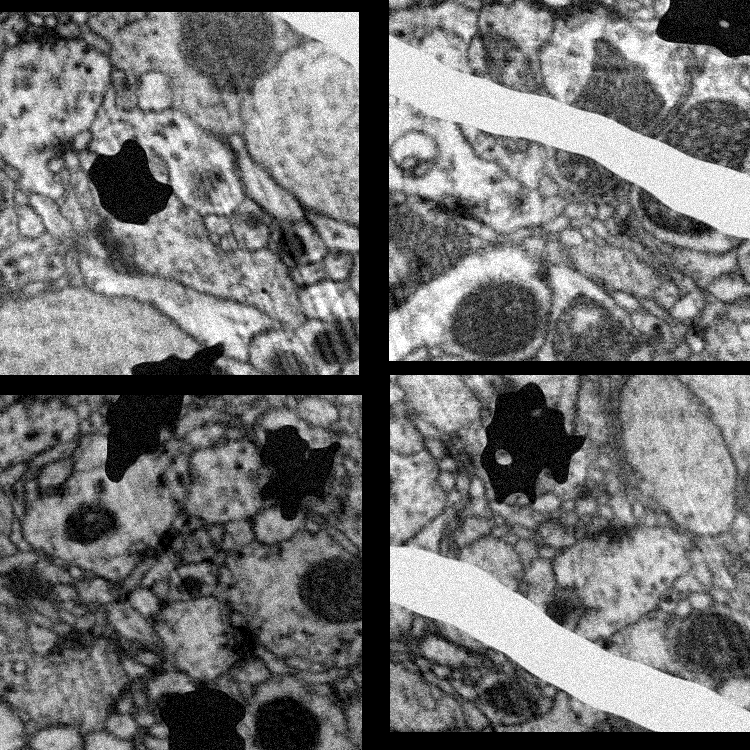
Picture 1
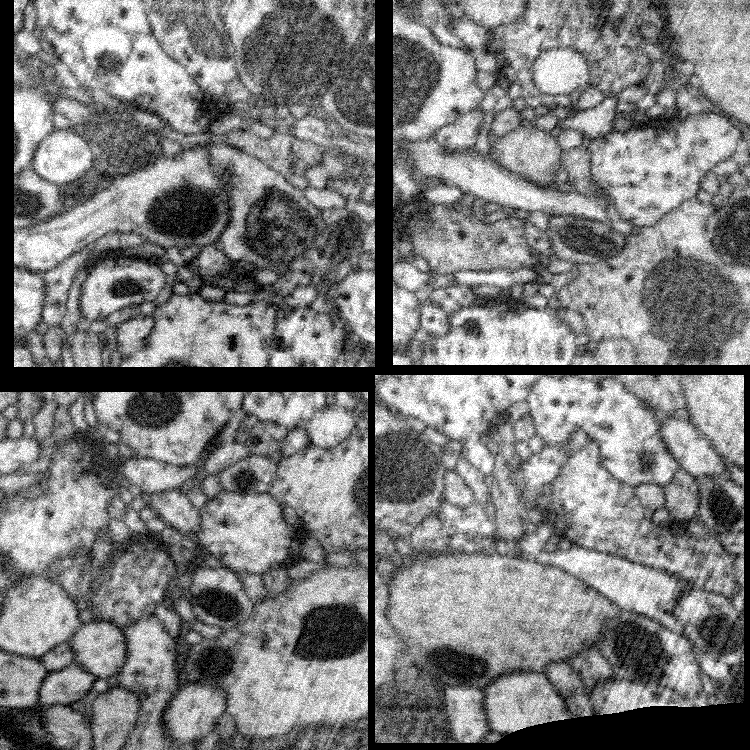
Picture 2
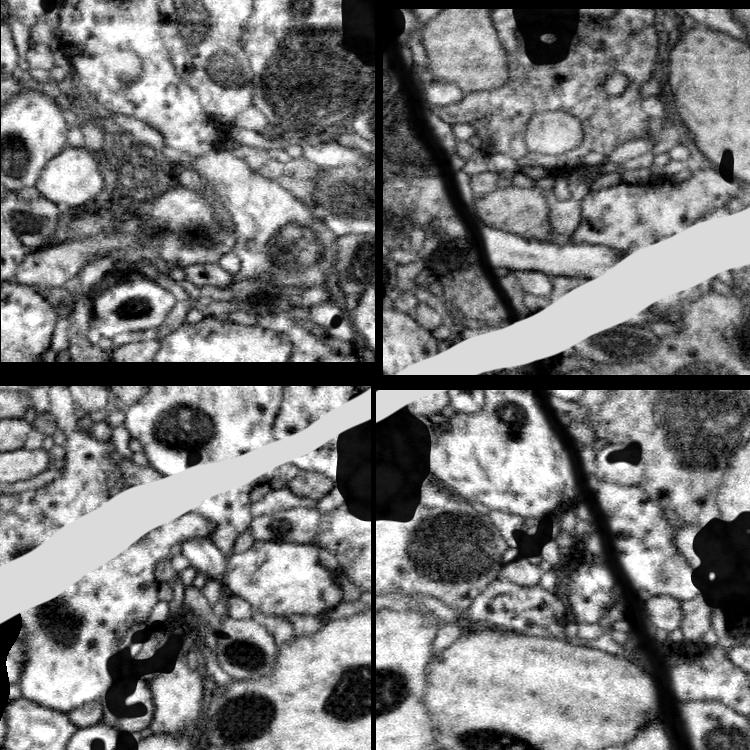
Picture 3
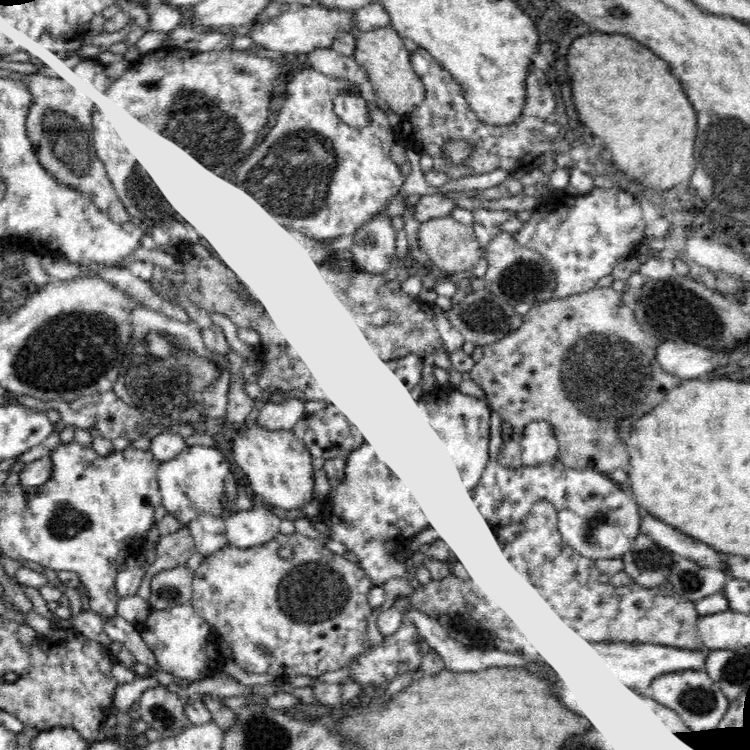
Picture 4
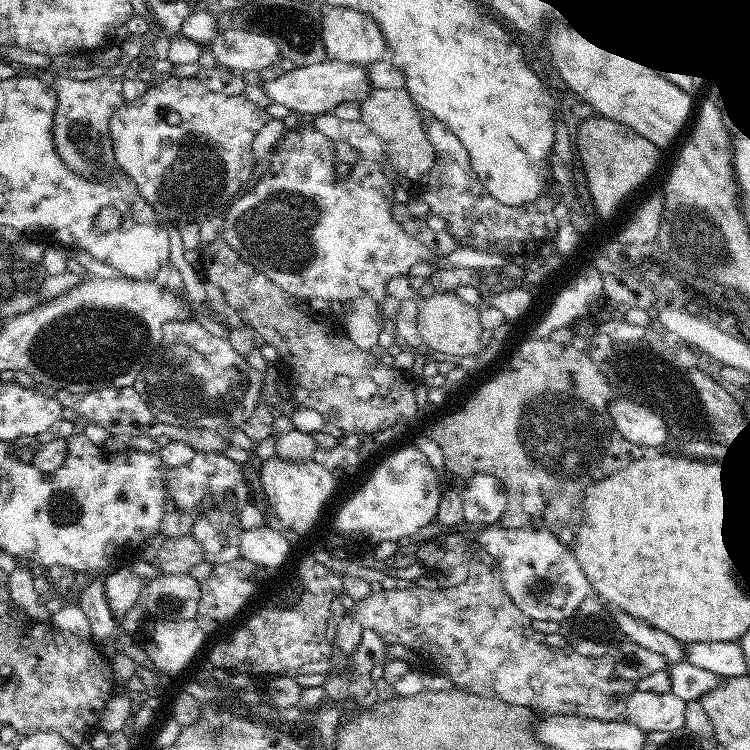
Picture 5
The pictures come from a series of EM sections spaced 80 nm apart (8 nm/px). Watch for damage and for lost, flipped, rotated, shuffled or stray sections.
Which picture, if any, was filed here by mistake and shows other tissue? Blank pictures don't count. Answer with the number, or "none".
none

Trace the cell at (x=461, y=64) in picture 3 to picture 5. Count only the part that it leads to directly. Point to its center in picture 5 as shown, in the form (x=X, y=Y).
(x=392, y=115)

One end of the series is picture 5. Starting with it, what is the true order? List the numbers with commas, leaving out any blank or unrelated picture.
5, 4, 1, 2, 3

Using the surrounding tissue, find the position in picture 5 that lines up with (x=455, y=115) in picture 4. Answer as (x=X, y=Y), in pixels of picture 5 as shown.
(x=465, y=185)

